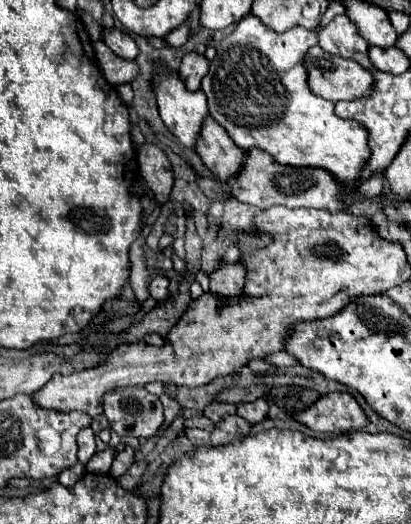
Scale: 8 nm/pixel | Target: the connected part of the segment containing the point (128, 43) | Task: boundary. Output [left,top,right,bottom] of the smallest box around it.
[105,30,139,60]

